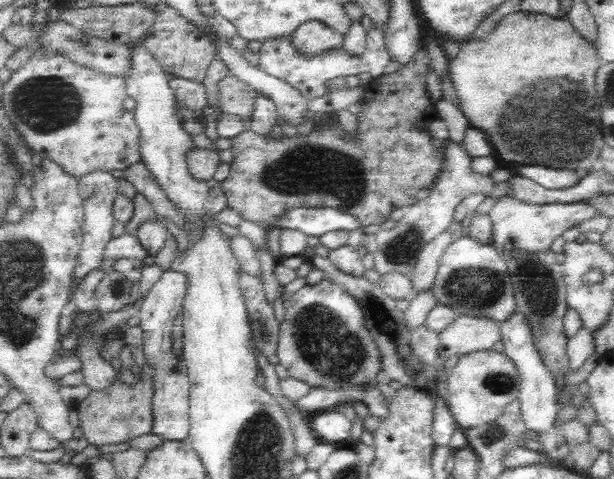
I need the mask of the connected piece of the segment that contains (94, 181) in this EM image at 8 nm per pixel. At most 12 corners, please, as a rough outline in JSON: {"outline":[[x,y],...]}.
{"outline":[[78,177],[85,221],[71,272],[72,291],[103,263],[115,225],[118,179]]}

